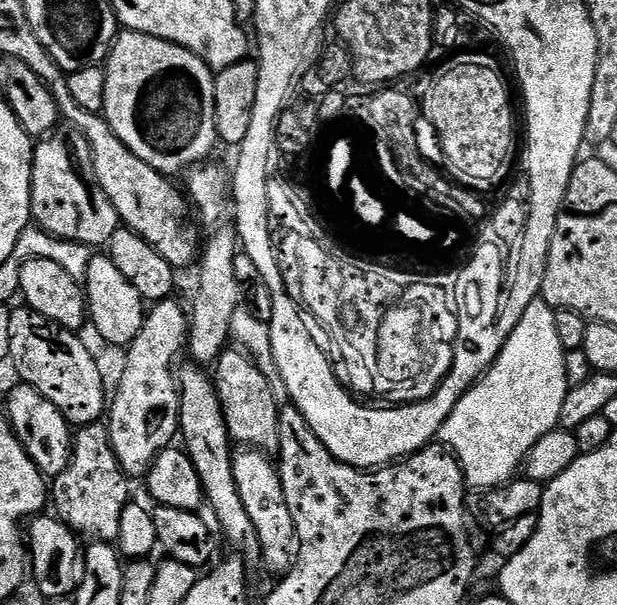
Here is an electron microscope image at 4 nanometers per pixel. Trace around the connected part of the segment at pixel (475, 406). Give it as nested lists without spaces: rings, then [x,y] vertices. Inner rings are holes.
[[[537,298],[526,306],[526,314],[514,326],[506,346],[498,354],[488,371],[469,392],[454,406],[450,418],[442,426],[439,443],[456,457],[464,472],[464,482],[469,489],[483,490],[499,488],[508,483],[521,471],[524,459],[530,454],[534,442],[546,434],[557,431],[562,402],[566,398],[569,386],[566,382],[566,362],[564,347],[558,342],[558,333],[554,318],[557,309],[550,307],[543,298]]]

